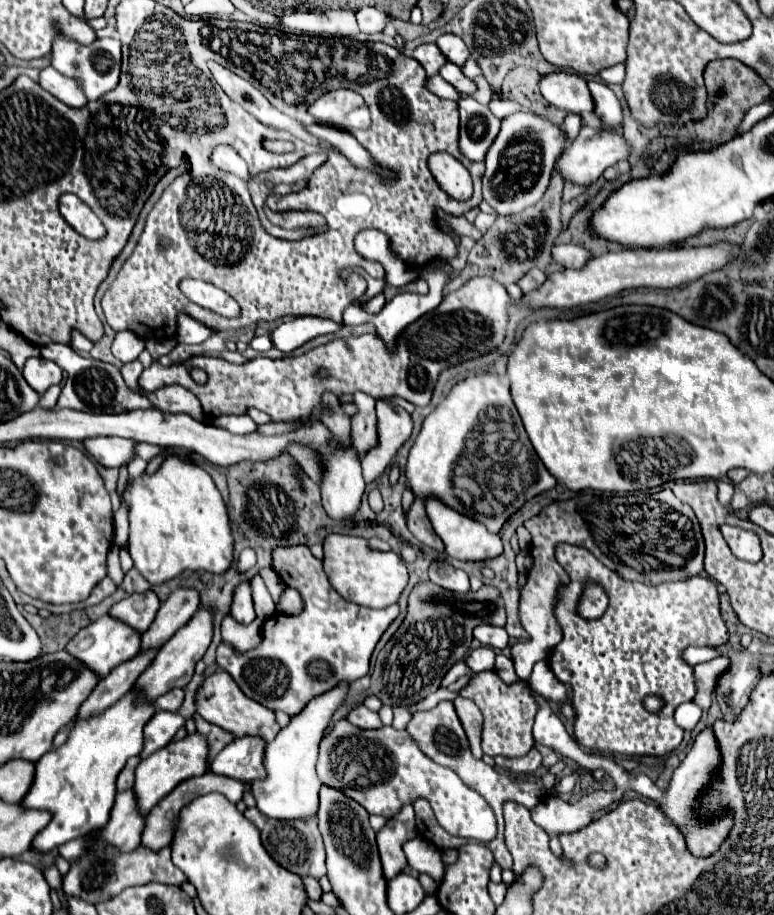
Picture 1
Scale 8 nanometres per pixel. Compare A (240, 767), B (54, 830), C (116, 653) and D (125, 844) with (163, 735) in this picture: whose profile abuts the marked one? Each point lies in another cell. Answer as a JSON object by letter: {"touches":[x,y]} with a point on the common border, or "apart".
{"A":"apart","B":{"touches":[143,732]},"C":"apart","D":"apart"}

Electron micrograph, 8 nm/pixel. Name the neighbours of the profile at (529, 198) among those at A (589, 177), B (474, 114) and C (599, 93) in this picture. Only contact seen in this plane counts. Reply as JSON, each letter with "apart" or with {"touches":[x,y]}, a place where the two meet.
{"A":{"touches":[559,156]},"B":{"touches":[494,140]},"C":"apart"}

